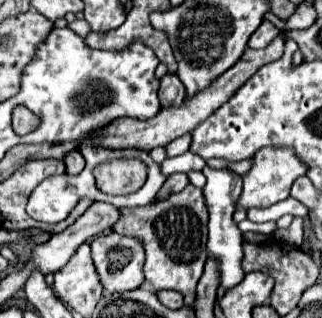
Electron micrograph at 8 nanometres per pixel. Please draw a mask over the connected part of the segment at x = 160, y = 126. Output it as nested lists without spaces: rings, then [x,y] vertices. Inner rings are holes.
[[[277,35],[265,49],[245,49],[243,57],[231,67],[227,69],[221,77],[217,77],[217,81],[213,81],[213,85],[209,85],[209,89],[203,89],[201,93],[195,93],[193,97],[185,97],[185,101],[179,107],[169,107],[169,109],[161,109],[155,117],[139,121],[139,119],[117,119],[113,121],[109,127],[105,127],[103,131],[97,133],[97,143],[111,147],[111,149],[127,149],[127,147],[135,147],[135,149],[143,149],[143,151],[151,151],[155,147],[165,147],[169,145],[173,139],[191,133],[201,121],[205,121],[213,111],[219,109],[219,105],[223,105],[233,91],[237,91],[257,69],[261,69],[263,65],[277,61],[283,55],[283,37]]]

